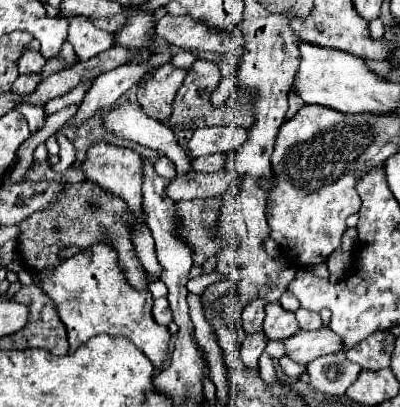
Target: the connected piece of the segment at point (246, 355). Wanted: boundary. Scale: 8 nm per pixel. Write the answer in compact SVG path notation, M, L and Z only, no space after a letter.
M252 335L252 337L244 339L240 359L242 359L246 369L250 369L250 371L258 369L258 357L264 351L264 347L266 347L266 337L264 335Z

